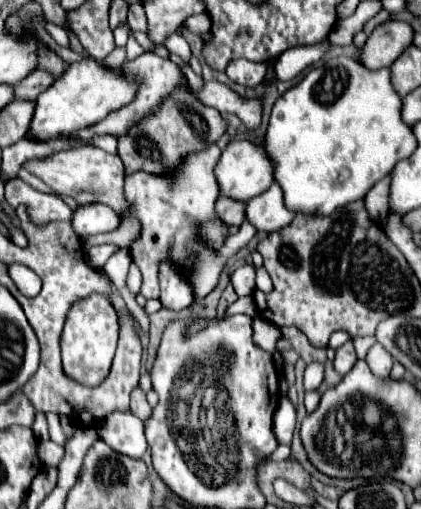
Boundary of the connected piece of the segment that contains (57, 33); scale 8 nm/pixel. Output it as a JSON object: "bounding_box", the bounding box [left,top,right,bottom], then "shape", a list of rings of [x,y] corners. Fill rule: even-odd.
{"bounding_box":[44,21,70,47],"shape":[[[44,21],[44,29],[52,35],[52,39],[54,39],[58,45],[62,45],[62,47],[68,47],[68,45],[70,45],[70,41],[68,41],[68,31],[66,31],[66,29],[62,29],[62,27],[58,27],[58,25],[50,23],[50,21]]]}

